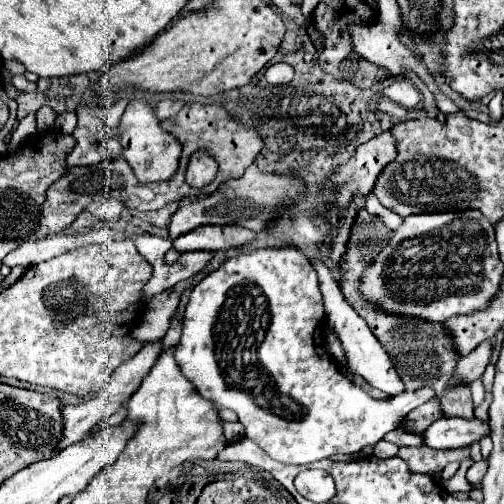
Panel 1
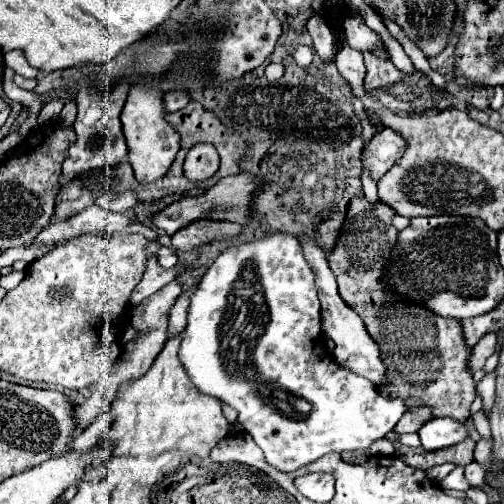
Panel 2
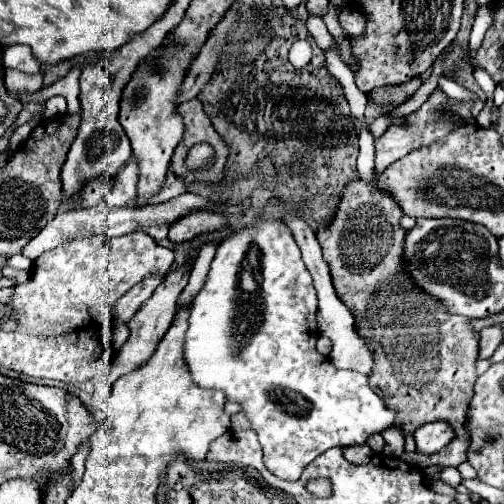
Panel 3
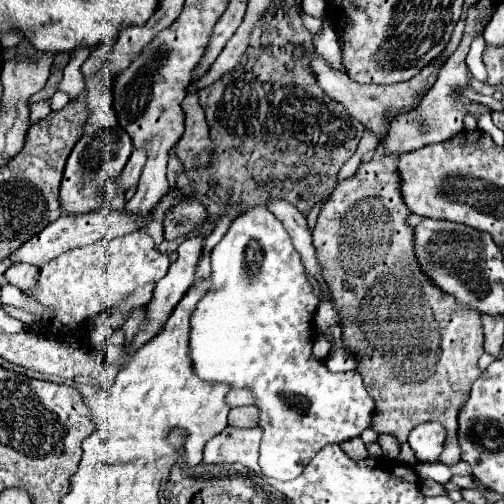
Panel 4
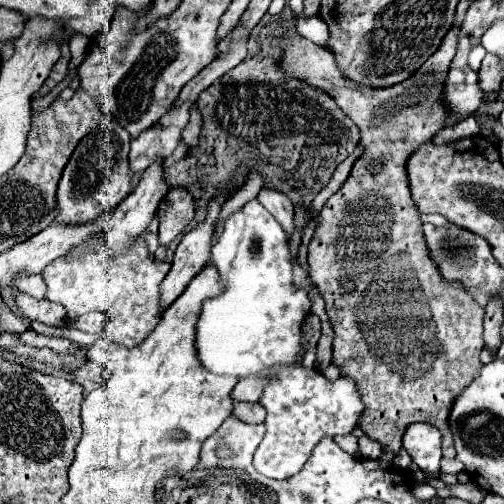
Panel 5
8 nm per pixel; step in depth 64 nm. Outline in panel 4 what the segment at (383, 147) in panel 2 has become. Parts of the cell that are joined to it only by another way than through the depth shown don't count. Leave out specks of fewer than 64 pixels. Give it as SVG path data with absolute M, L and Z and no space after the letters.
M474 6L474 8L468 10L466 30L464 30L464 36L462 36L462 42L460 42L458 50L446 60L446 64L442 66L442 70L438 74L438 80L436 80L434 88L422 98L420 106L416 110L412 110L412 112L406 112L404 118L402 116L396 118L390 124L388 136L382 140L382 146L384 146L384 154L386 156L400 156L400 154L414 152L414 150L424 148L424 146L434 144L434 142L444 142L444 140L456 136L464 128L462 126L462 120L466 116L466 110L470 106L470 100L454 94L454 86L468 86L468 66L466 66L464 60L466 60L470 42L476 36L476 16L478 16L478 10Z

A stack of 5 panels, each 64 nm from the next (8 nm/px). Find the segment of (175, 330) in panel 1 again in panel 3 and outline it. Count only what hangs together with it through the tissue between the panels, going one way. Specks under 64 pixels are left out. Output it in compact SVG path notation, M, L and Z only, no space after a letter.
M206 244L206 246L200 250L200 254L198 254L198 258L196 258L196 264L194 264L194 268L192 268L192 274L190 274L190 284L188 284L186 290L178 296L178 308L184 308L184 306L192 304L190 300L198 294L198 290L202 288L202 284L204 284L204 280L206 280L206 274L208 274L208 270L210 270L210 262L212 262L212 258L214 258L214 252L216 252L216 246L214 246L214 244Z

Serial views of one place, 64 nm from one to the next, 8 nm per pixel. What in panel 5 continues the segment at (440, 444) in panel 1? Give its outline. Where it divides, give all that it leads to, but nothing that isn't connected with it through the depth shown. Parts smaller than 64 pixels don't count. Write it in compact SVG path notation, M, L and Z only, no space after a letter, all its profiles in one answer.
M410 424L404 432L404 448L418 464L418 468L428 472L438 472L442 458L442 436L432 424Z

